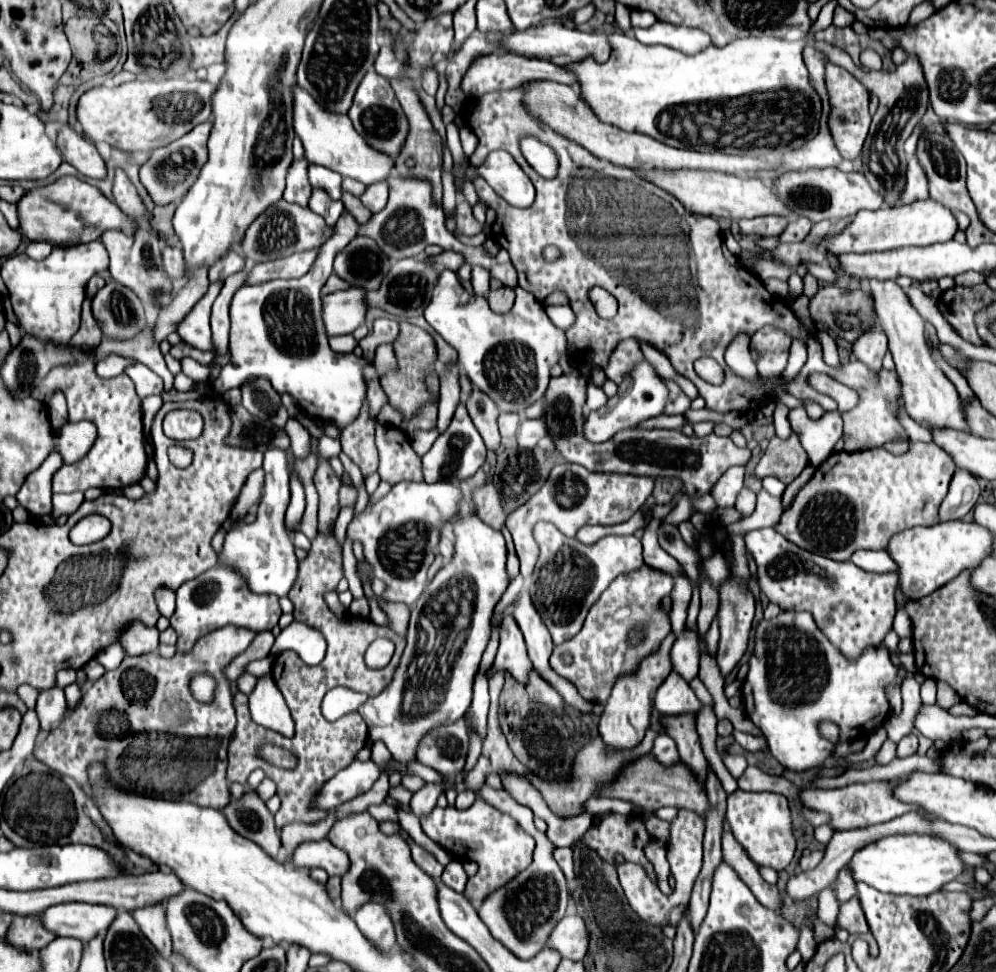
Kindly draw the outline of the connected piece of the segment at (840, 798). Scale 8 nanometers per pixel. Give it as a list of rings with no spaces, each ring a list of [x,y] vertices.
[[[873,781],[873,783],[851,783],[841,789],[803,789],[799,793],[799,801],[803,807],[811,811],[821,811],[831,817],[829,825],[835,831],[843,829],[855,829],[855,827],[869,827],[877,823],[891,821],[899,815],[905,815],[907,811],[921,811],[913,809],[911,805],[905,805],[903,801],[897,801],[893,795],[893,783],[889,781]]]

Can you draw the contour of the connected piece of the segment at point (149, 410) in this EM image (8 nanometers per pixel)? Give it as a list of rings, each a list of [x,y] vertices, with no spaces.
[[[159,395],[147,397],[147,399],[143,401],[143,425],[145,425],[145,431],[149,431],[151,421],[153,421],[155,413],[161,409],[161,405],[163,405],[163,401],[161,401]]]

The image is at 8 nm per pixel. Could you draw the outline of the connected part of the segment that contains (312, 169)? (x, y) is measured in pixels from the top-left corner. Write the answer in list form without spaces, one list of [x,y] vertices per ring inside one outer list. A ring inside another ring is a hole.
[[[310,164],[309,165],[309,181],[313,187],[321,187],[329,193],[329,197],[333,199],[341,199],[341,175],[333,173],[333,171],[327,171],[325,167],[321,165]]]

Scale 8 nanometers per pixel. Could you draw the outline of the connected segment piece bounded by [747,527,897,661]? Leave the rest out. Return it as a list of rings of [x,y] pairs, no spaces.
[[[755,529],[747,533],[747,549],[755,557],[759,587],[771,603],[777,603],[783,611],[809,611],[817,627],[847,659],[857,659],[865,647],[877,647],[891,631],[895,617],[895,591],[897,573],[867,573],[851,561],[833,561],[815,553],[809,553],[789,541],[785,541],[775,529]]]

